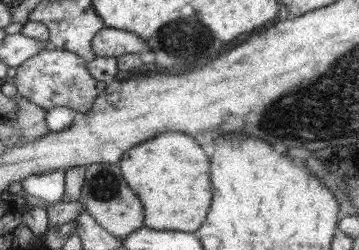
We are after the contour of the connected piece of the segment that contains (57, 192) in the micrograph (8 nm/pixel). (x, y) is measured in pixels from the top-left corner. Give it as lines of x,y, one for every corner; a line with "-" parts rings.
52,171
46,175
32,175
24,179
22,188
28,195
41,199
44,203
62,203
65,193
66,172

